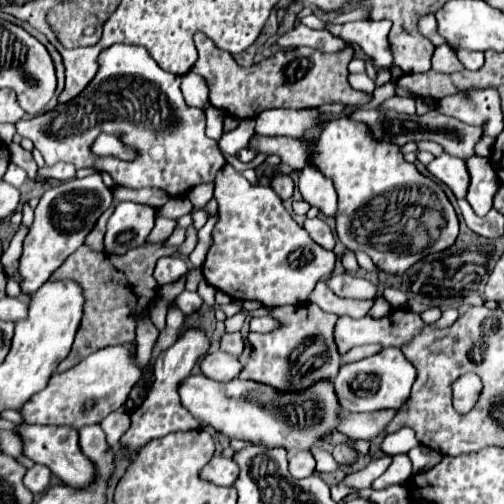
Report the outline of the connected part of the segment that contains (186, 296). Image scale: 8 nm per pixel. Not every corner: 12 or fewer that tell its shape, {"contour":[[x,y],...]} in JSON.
{"contour":[[184,292],[174,300],[184,314],[202,306],[198,292]]}

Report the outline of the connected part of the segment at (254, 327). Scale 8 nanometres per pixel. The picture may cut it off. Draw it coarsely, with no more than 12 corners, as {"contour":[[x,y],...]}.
{"contour":[[252,318],[252,332],[272,332],[280,324],[272,318]]}

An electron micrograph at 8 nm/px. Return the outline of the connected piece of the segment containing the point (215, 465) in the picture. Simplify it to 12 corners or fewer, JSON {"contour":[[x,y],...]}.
{"contour":[[214,456],[202,478],[216,486],[232,486],[240,468],[232,458]]}

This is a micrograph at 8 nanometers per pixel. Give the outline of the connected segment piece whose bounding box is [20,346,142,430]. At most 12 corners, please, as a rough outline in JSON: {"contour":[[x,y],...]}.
{"contour":[[102,348],[20,408],[26,424],[100,424],[142,374]]}

